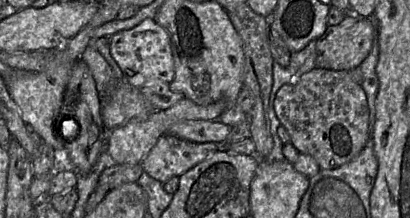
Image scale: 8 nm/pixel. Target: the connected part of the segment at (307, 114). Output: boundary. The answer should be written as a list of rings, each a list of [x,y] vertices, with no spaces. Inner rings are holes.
[[[314,68],[302,75],[299,79],[296,79],[294,82],[283,85],[278,90],[274,100],[274,110],[277,118],[280,121],[280,124],[284,126],[288,131],[292,145],[297,149],[299,153],[312,156],[317,162],[320,170],[335,169],[351,161],[362,151],[368,140],[369,109],[366,95],[361,85],[352,78],[351,72]]]

